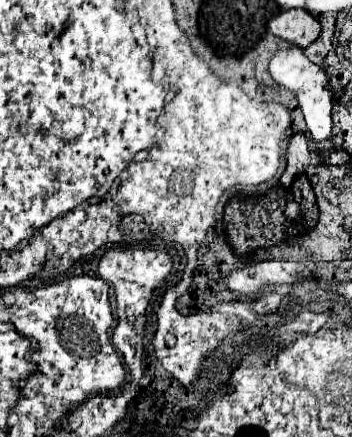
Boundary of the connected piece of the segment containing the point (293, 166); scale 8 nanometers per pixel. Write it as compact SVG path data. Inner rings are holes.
M301 133L293 135L289 141L289 147L287 147L287 169L279 179L281 187L287 189L295 181L297 175L305 173L307 167L319 165L319 163L321 163L321 155L307 147L305 135L301 135Z

